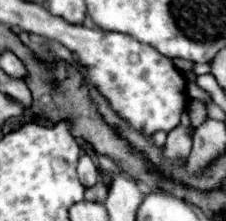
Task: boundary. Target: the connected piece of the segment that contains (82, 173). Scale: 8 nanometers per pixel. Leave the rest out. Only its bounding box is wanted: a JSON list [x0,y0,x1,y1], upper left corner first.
[78,155,98,187]

